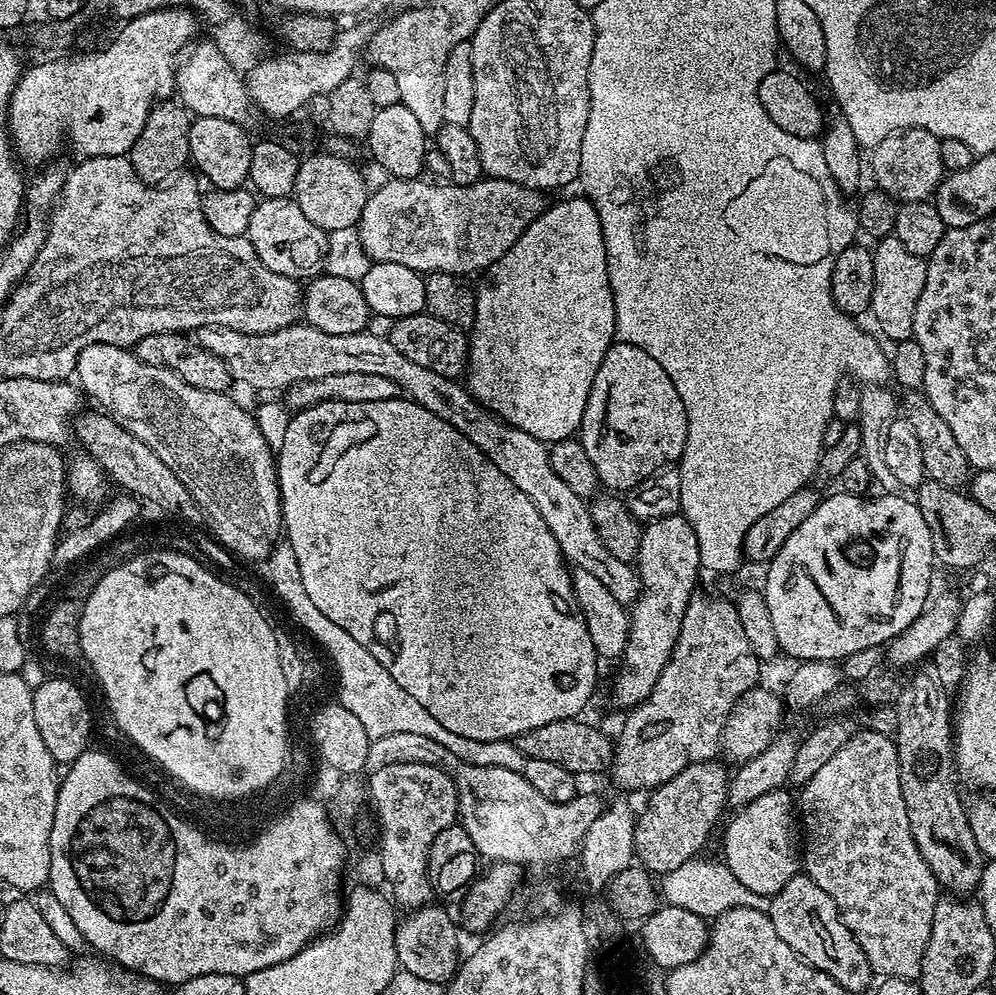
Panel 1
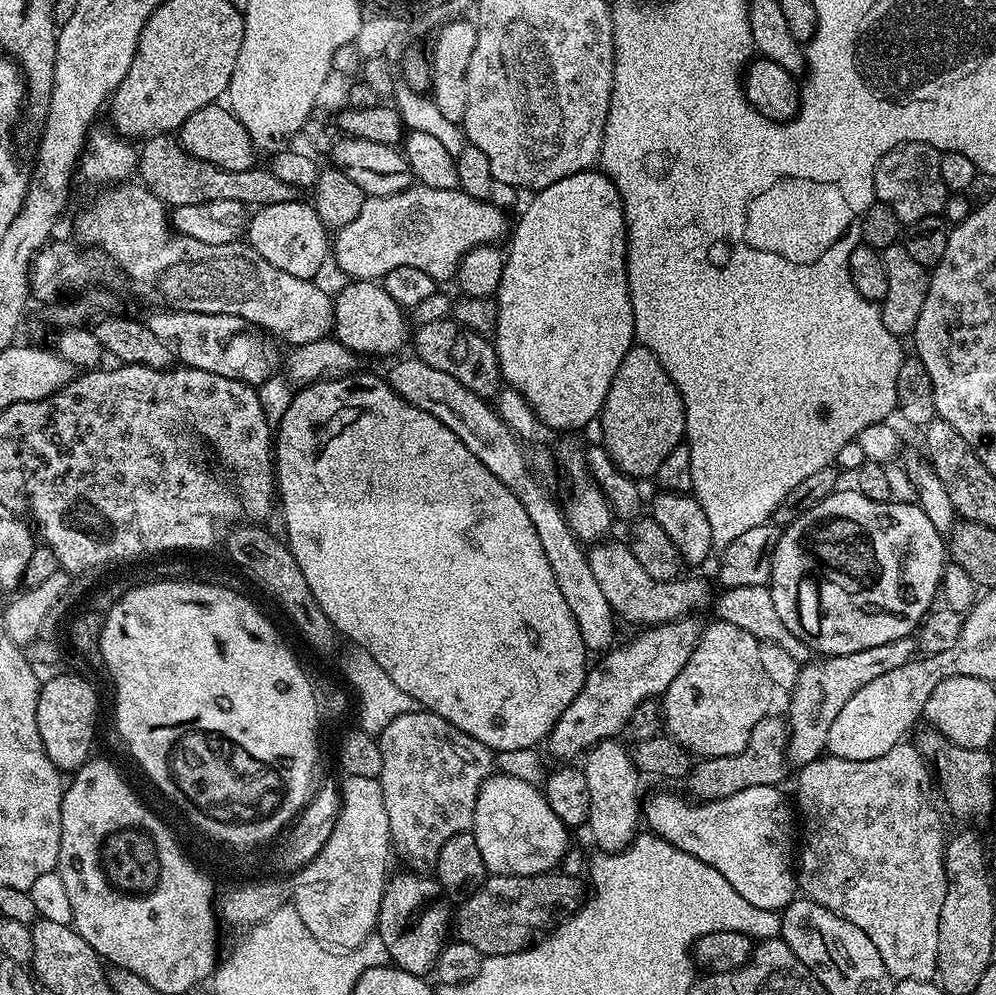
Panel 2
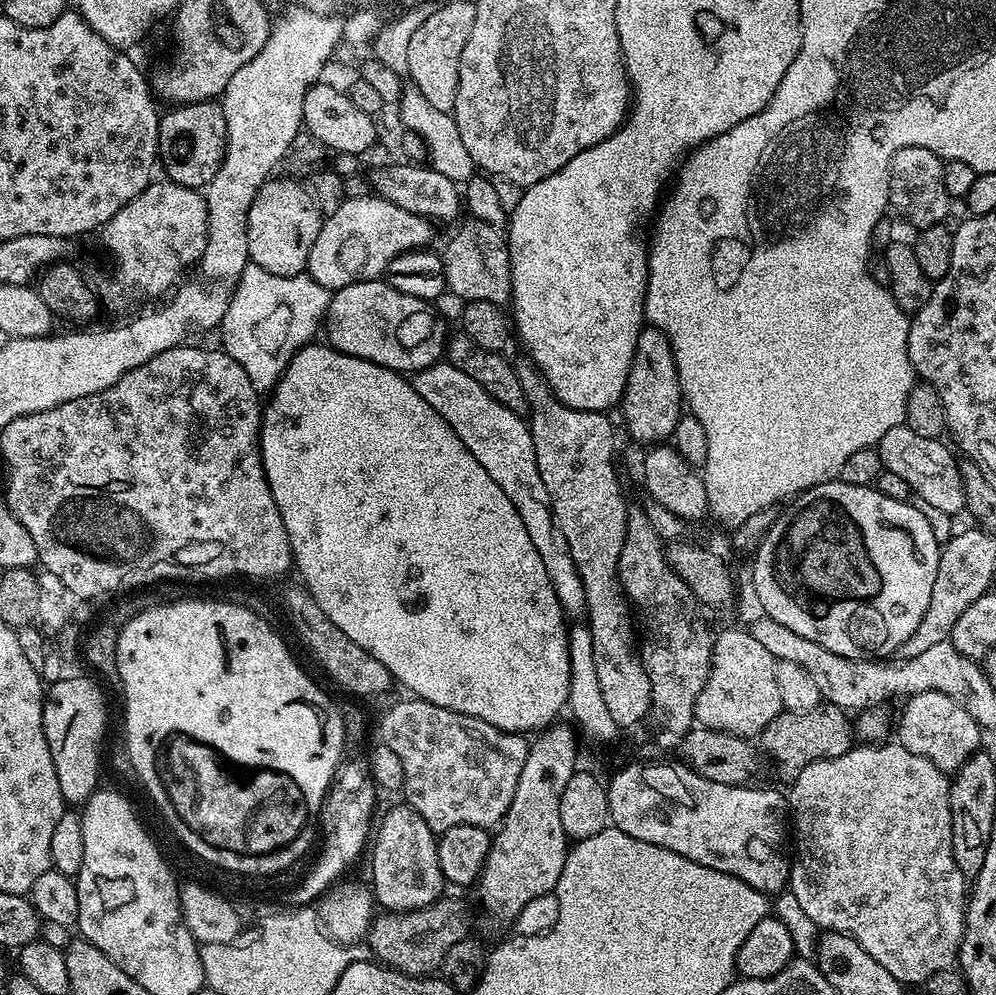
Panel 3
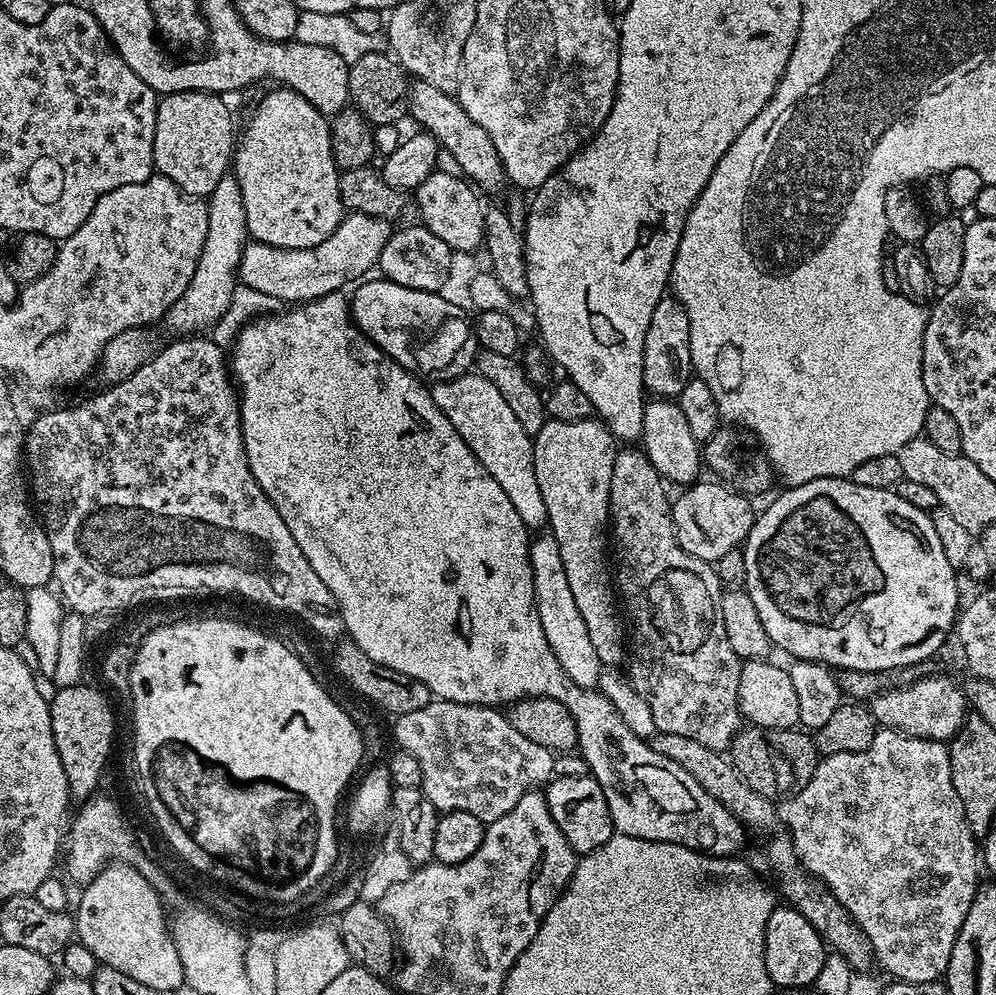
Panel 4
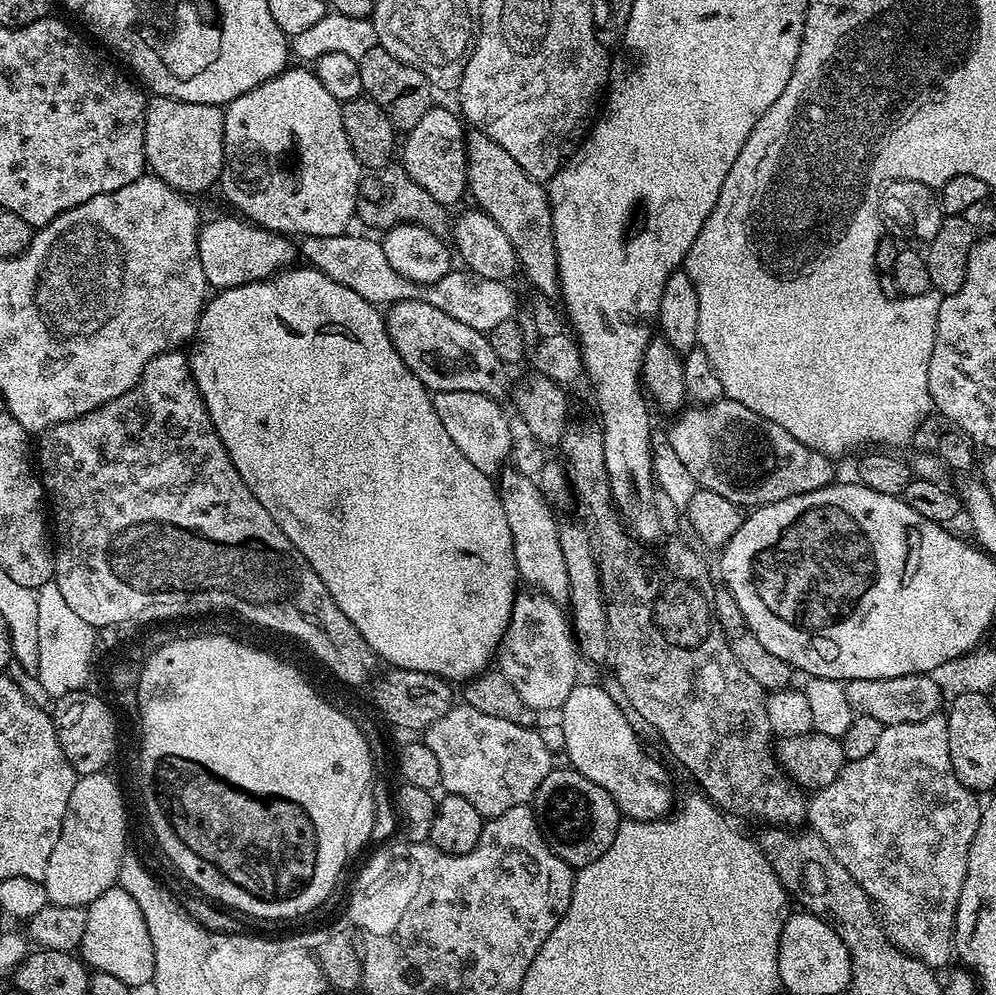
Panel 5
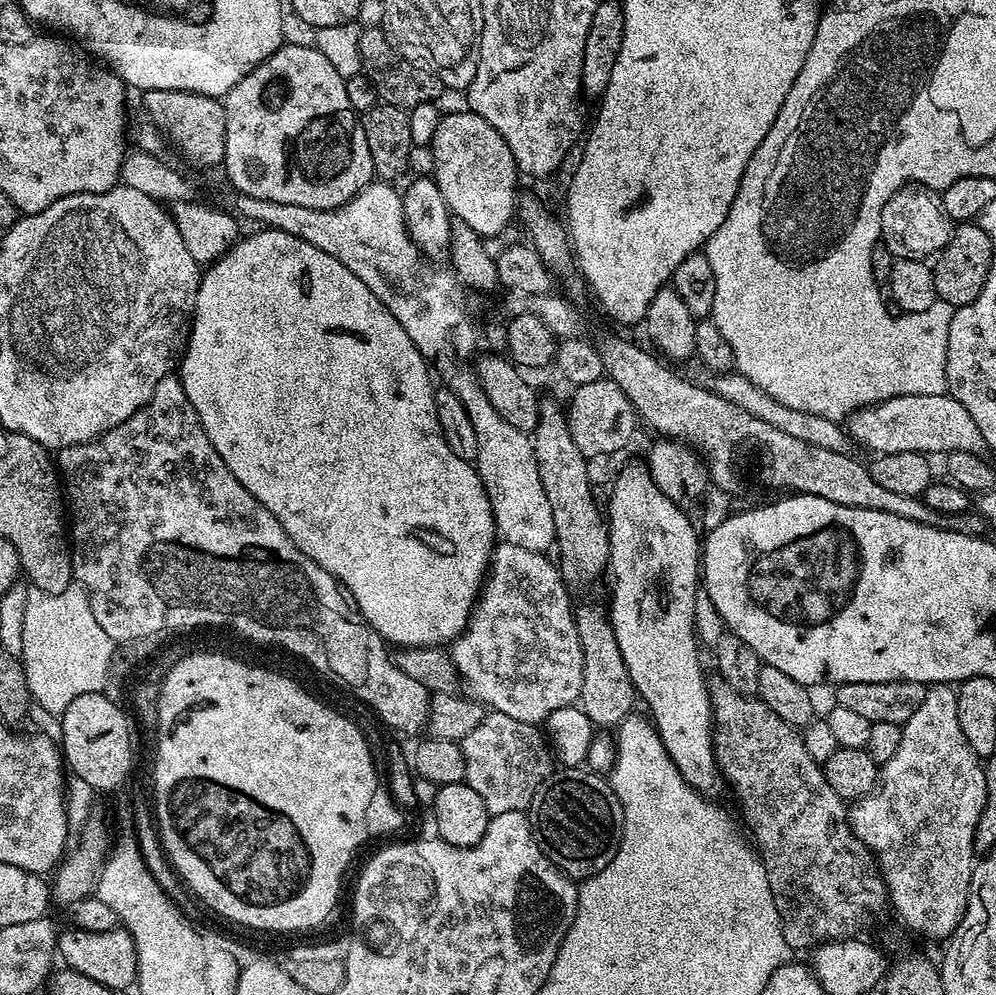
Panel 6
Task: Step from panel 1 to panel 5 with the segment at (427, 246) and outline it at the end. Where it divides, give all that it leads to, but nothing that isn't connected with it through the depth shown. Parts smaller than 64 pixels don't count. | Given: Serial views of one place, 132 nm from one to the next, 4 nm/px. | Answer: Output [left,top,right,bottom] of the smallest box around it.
[198,215,298,289]

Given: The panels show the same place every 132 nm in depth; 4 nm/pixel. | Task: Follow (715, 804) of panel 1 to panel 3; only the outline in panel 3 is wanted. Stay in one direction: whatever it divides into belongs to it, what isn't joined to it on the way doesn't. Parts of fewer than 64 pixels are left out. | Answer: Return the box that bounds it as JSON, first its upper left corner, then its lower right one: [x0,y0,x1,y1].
[758,702,854,782]

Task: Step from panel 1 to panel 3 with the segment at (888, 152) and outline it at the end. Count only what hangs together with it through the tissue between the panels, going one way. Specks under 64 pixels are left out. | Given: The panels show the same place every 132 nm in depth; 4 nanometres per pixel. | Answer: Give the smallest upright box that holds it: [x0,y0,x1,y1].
[888,147,952,231]

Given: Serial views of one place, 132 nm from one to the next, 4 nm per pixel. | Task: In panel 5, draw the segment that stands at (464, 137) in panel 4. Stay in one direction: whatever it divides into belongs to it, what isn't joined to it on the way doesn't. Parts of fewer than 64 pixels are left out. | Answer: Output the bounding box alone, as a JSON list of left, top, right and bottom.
[466,131,560,296]

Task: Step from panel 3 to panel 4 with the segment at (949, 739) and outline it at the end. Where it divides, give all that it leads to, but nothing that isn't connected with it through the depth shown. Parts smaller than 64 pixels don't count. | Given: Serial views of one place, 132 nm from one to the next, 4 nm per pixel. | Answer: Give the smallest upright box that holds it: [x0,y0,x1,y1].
[870,674,970,741]

